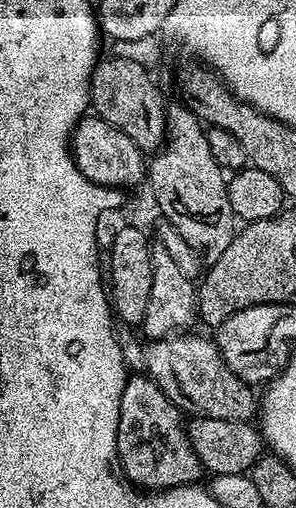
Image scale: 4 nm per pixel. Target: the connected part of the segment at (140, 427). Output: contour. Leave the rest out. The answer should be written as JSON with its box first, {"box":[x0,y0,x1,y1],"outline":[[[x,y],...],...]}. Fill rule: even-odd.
{"box":[118,375,202,491],"outline":[[[147,375],[129,376],[120,400],[118,443],[122,472],[140,487],[163,491],[174,485],[199,482],[202,474],[200,457],[192,449],[182,411]]]}

